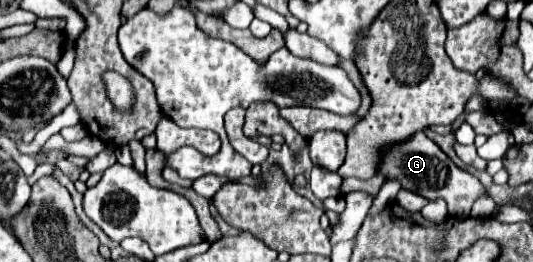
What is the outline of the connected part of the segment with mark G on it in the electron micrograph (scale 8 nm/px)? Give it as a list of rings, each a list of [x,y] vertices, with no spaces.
[[[422,131],[406,139],[406,143],[398,143],[398,147],[390,147],[390,151],[382,155],[382,167],[378,167],[378,175],[382,175],[386,181],[396,179],[402,189],[420,193],[430,201],[444,199],[448,203],[448,213],[452,217],[462,217],[462,219],[470,215],[474,199],[484,193],[482,183],[474,175],[458,169],[450,161],[450,157],[442,153],[442,149],[434,141],[430,141]]]

